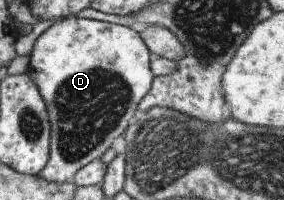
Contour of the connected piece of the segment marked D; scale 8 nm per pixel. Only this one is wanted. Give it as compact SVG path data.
M68 16L61 20L55 20L46 30L44 30L38 37L36 37L32 48L30 49L27 65L27 76L34 82L38 93L41 95L44 102L47 118L49 123L50 137L49 137L49 158L46 161L46 165L41 169L39 173L40 177L46 179L46 181L59 184L62 182L70 182L72 176L87 163L92 160L100 159L101 155L110 147L115 137L124 133L125 129L133 122L134 117L137 115L137 107L139 101L145 96L145 93L151 86L153 80L153 74L150 72L148 63L147 47L144 45L139 32L135 32L128 26L119 24L113 24L110 22L101 22L98 20L88 18L78 18Z

